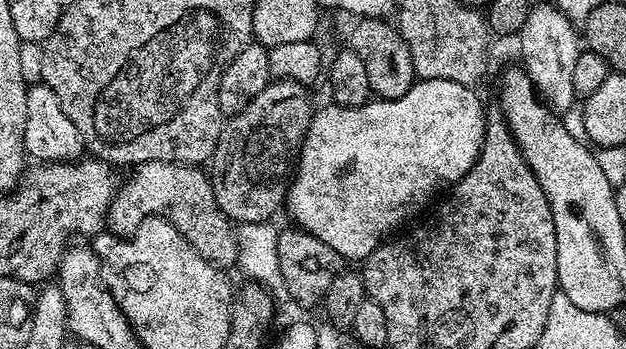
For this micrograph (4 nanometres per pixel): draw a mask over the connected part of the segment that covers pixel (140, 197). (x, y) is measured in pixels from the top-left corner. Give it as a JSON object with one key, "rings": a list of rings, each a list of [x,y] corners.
{"rings":[[[148,161],[136,166],[130,173],[133,174],[129,178],[126,176],[121,182],[121,188],[114,193],[113,202],[109,208],[107,229],[108,232],[114,233],[112,235],[114,238],[130,237],[139,227],[139,223],[143,223],[143,219],[162,217],[172,223],[175,231],[179,231],[179,235],[183,235],[183,239],[187,239],[187,243],[191,243],[191,247],[195,247],[195,251],[199,251],[199,255],[203,255],[203,259],[207,259],[218,269],[229,271],[229,268],[232,267],[233,269],[237,265],[237,241],[234,222],[225,216],[225,212],[219,207],[219,203],[215,203],[213,183],[210,174],[204,168],[195,165],[181,165],[178,161]]]}

